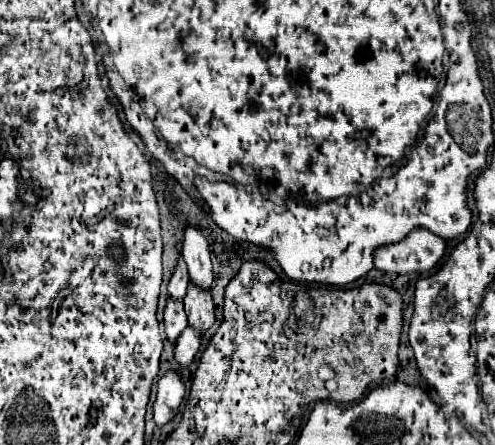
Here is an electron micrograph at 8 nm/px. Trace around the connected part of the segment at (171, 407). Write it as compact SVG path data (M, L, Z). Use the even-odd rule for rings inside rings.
M167 370L157 384L157 400L155 400L155 424L163 426L167 424L175 412L179 410L179 404L185 396L185 382L183 376L177 370Z

